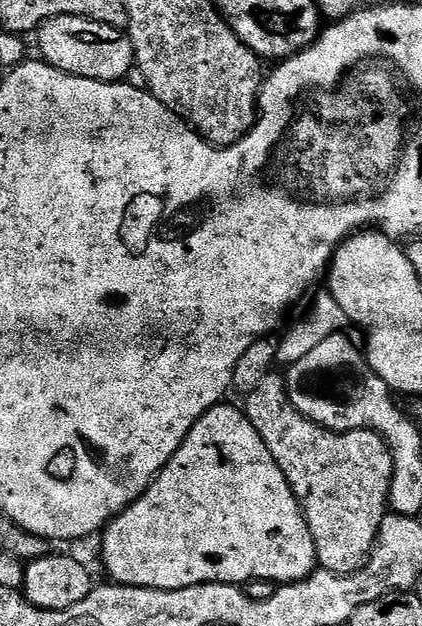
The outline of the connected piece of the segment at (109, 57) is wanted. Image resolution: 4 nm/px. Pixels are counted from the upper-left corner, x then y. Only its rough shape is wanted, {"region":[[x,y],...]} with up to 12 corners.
{"region":[[88,17],[40,25],[43,63],[114,84],[133,71],[127,31]]}

